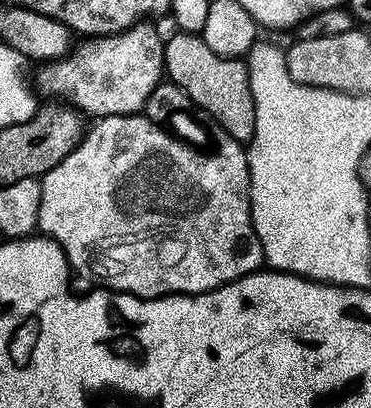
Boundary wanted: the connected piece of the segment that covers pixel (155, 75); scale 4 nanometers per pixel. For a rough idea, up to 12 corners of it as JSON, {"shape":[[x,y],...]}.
{"shape":[[139,23],[79,40],[37,92],[91,119],[141,114],[164,37]]}

